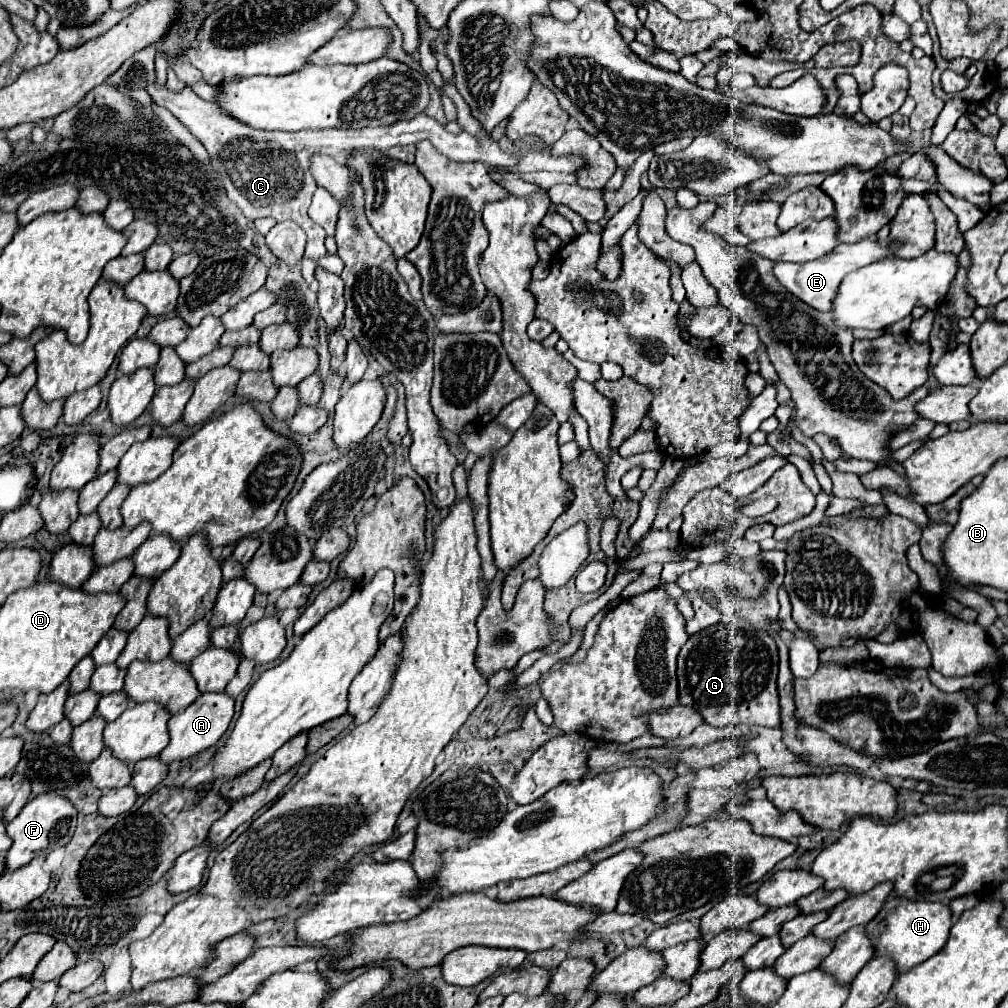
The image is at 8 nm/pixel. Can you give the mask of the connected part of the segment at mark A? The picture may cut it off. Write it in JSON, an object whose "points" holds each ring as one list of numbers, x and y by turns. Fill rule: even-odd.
{"points":[[225,692,219,694,201,694,191,706,187,706,185,710,179,710,177,714,173,714,169,718,169,744,167,748,157,756,163,764,171,764,177,760,187,760,199,752,203,752,209,746,215,746,217,740,225,734,225,730,229,728,229,722,233,718,233,708,235,708,235,700,231,696,227,696]]}

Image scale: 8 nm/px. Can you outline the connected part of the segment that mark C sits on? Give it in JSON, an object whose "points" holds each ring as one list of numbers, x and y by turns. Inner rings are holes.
{"points":[[151,84,147,88,151,98,157,106,167,108,173,116,177,116,191,134,207,148,211,166,219,172,223,186,227,190,229,200,243,212,243,216,255,220,263,216,271,216,277,222,283,220,295,220,307,234,307,248,305,256,311,260,319,260,327,254,325,248,325,230,317,226,309,214,307,208,311,204,311,196,317,188,311,172,309,172,309,156,313,152,323,152,340,157,340,162,345,161,345,156,357,148,389,148,397,144,417,144,421,140,433,142,437,150,441,150,451,160,481,160,487,166,497,164,511,172,519,170,551,170,551,172,577,172,583,168,583,160,577,156,561,156,551,158,549,152,537,152,537,150,523,150,513,148,511,154,501,152,495,146,495,140,487,140,483,144,477,144,475,138,467,132,461,134,449,134,445,128,429,118,427,114,419,114,413,120,395,122,391,126,379,126,379,128,361,128,361,130,303,130,303,132,279,132,279,130,251,130,251,126,243,126,243,122,235,122,235,118,227,118,219,106,213,102,207,102,191,88,185,88,183,92,169,92,165,86,157,88,157,84]]}

